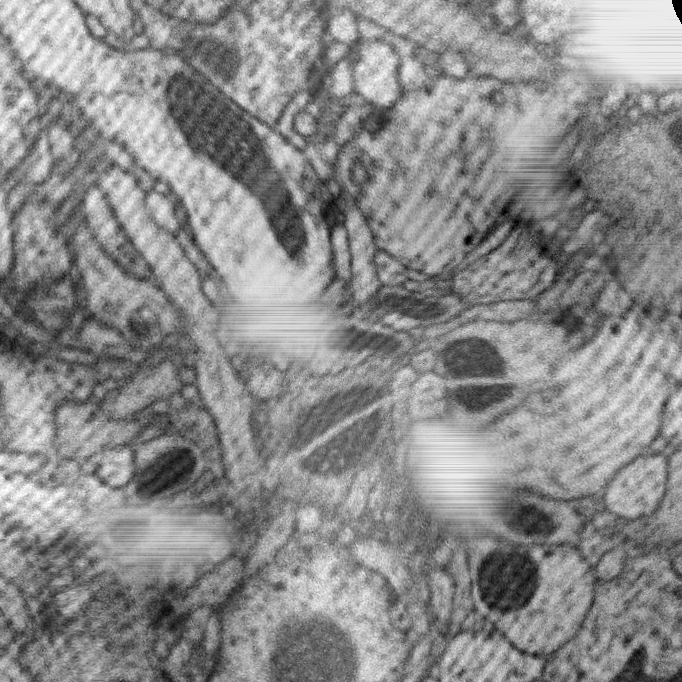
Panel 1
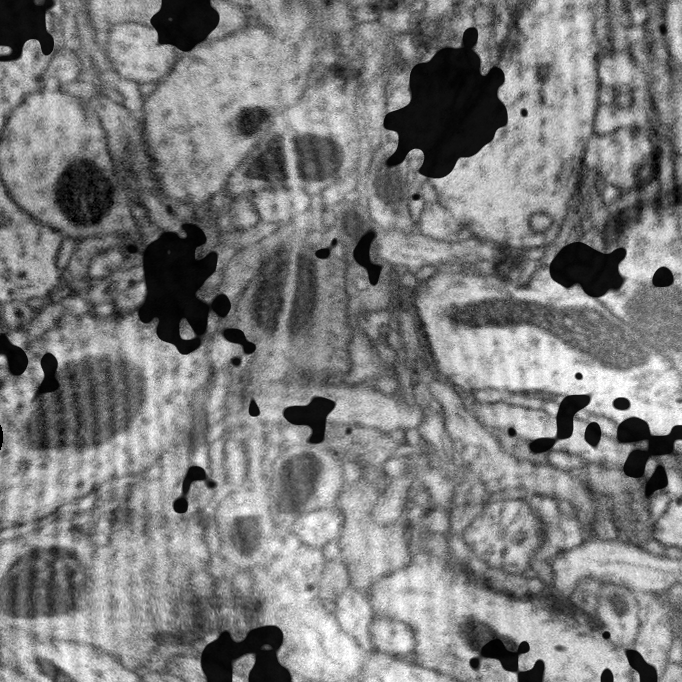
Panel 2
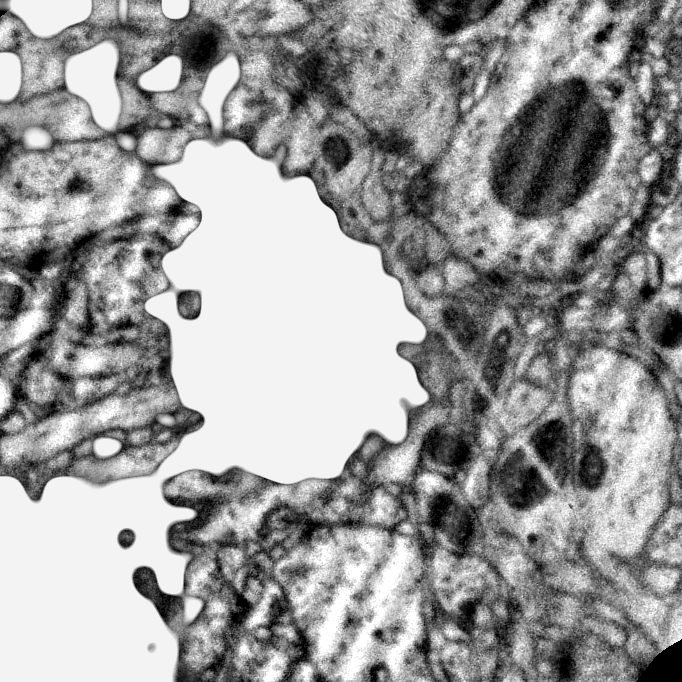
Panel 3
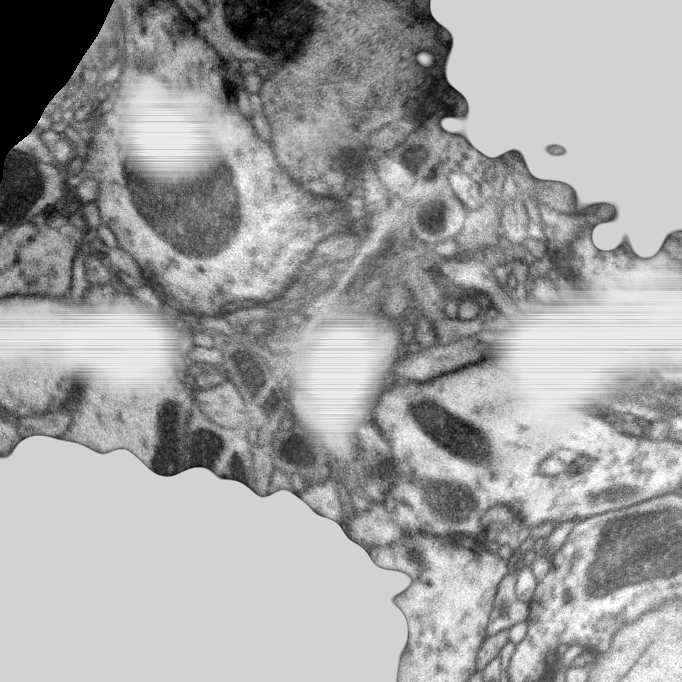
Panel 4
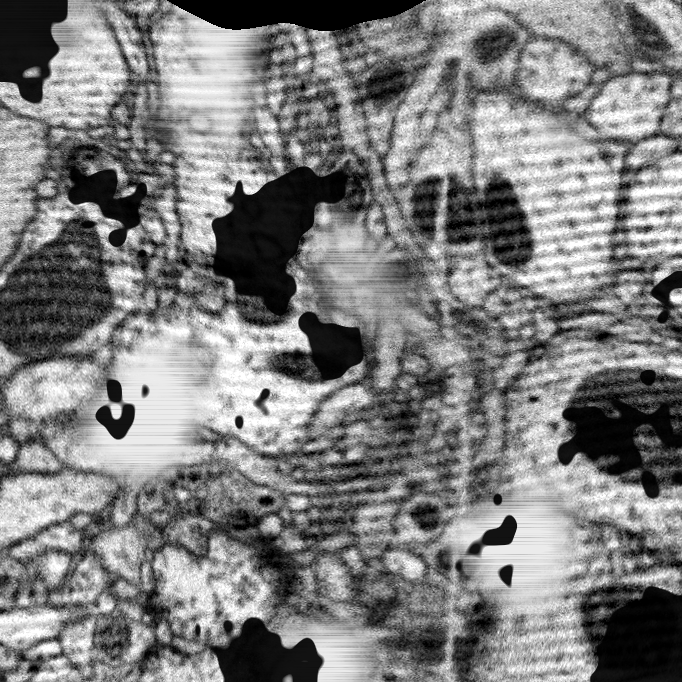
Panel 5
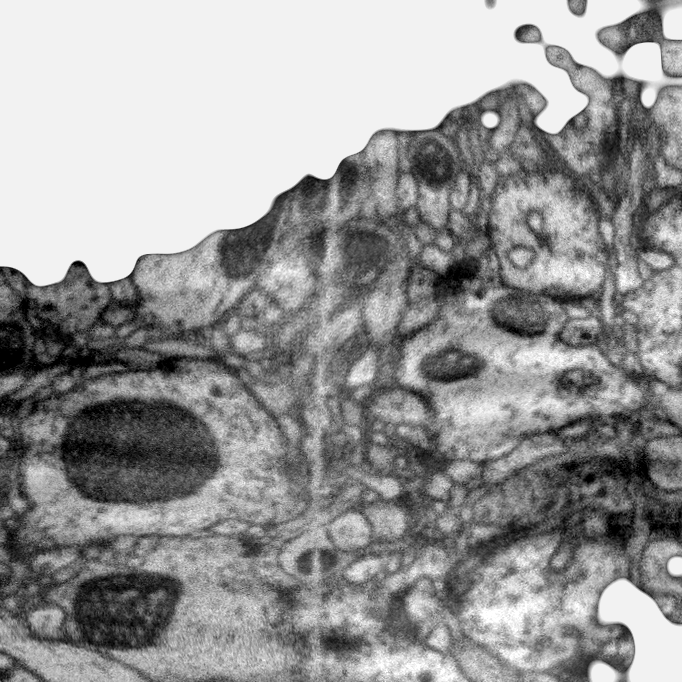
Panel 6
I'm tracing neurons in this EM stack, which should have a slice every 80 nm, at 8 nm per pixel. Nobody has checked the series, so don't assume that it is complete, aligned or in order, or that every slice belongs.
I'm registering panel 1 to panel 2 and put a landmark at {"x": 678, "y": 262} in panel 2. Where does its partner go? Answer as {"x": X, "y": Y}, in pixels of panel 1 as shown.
{"x": 262, "y": 32}

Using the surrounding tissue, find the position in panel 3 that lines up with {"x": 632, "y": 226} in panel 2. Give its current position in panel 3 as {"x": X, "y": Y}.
{"x": 222, "y": 623}

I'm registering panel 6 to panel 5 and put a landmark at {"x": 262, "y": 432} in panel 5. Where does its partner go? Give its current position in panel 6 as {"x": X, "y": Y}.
{"x": 495, "y": 435}

